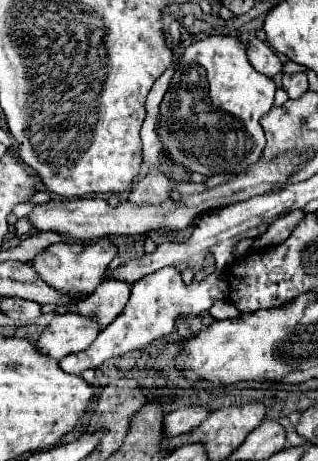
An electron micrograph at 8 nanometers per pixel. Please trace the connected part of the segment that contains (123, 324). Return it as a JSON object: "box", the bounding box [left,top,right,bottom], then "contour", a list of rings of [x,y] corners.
{"box":[59,266,229,374],"contour":[[[175,266],[161,268],[141,280],[137,280],[131,288],[131,298],[125,310],[99,332],[97,340],[83,352],[75,352],[65,356],[59,366],[69,374],[81,374],[87,368],[99,368],[105,360],[131,352],[131,350],[145,350],[153,340],[169,336],[177,328],[177,320],[185,315],[199,315],[207,312],[215,302],[225,300],[229,294],[229,282],[221,274],[207,276],[201,284],[185,284],[181,274]]]}

